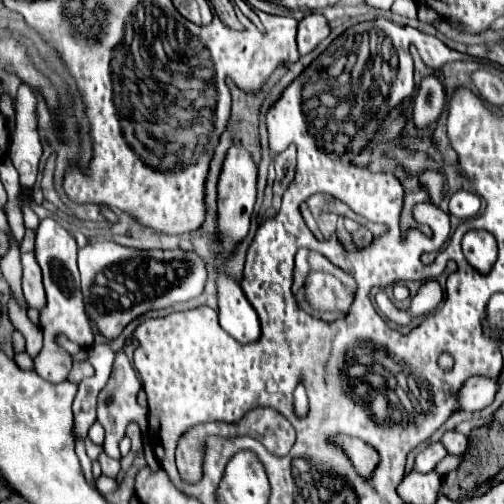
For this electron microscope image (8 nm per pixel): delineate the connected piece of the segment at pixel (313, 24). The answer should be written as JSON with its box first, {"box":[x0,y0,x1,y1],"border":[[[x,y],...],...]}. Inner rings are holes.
{"box":[297,13,329,55],"border":[[[321,13],[305,15],[299,21],[299,31],[297,31],[299,55],[311,53],[327,35],[329,35],[329,25],[327,25],[327,19]]]}

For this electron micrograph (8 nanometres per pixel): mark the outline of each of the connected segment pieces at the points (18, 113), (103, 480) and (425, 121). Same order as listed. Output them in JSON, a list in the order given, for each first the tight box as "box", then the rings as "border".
[{"box":[8,85,41,187],"border":[[[23,85],[14,100],[15,129],[10,134],[8,154],[19,171],[21,187],[31,187],[41,159],[41,141],[37,133],[37,97]]]},{"box":[95,475,117,495],"border":[[[101,475],[101,477],[97,477],[97,479],[95,479],[95,487],[105,495],[105,493],[109,493],[109,491],[115,491],[115,489],[117,489],[117,481],[115,481],[115,479],[111,479],[111,477],[107,477],[107,475]]]},{"box":[413,77,447,127],"border":[[[425,77],[413,107],[413,121],[417,127],[427,127],[435,119],[441,117],[441,113],[447,109],[447,95],[443,91],[443,85],[435,77]]]}]

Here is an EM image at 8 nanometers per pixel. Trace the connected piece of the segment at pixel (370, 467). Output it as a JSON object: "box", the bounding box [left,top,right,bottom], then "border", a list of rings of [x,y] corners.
{"box":[331,435,379,479],"border":[[[335,435],[335,437],[331,437],[331,443],[335,443],[349,457],[349,461],[355,467],[359,477],[369,479],[373,475],[373,471],[379,463],[379,455],[371,445],[363,443],[361,439],[347,437],[347,435]]]}

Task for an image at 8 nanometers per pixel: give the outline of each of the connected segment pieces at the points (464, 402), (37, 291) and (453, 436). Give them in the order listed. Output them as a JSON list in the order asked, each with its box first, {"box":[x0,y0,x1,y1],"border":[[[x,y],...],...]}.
[{"box":[459,377,499,411],"border":[[[469,377],[465,381],[461,393],[459,393],[459,405],[461,411],[481,411],[487,405],[493,403],[495,395],[499,391],[499,379],[497,377]]]},{"box":[21,253,45,309],"border":[[[23,253],[21,255],[23,263],[23,295],[29,307],[41,309],[45,307],[45,289],[41,281],[41,269],[37,265],[37,259],[33,253]]]},{"box":[441,431,469,455],"border":[[[447,431],[447,433],[443,435],[441,443],[449,449],[449,453],[451,453],[451,455],[463,455],[463,453],[465,453],[465,449],[467,449],[469,439],[467,439],[465,435],[457,433],[457,431]]]}]

